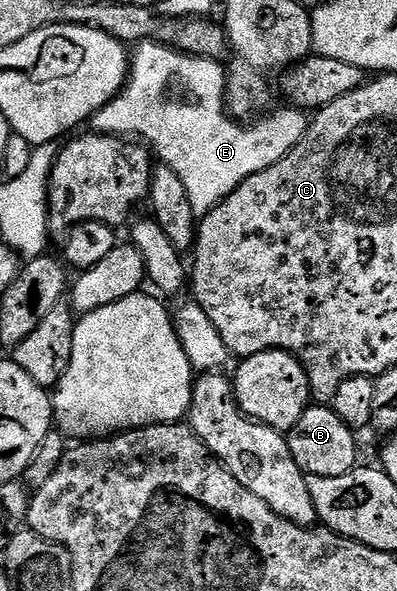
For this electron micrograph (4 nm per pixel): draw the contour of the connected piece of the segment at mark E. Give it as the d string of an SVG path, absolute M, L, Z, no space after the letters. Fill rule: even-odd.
M171 47L157 48L156 60L154 63L138 63L138 73L130 73L134 79L134 95L132 88L125 84L120 94L94 115L94 129L97 133L123 135L127 129L136 129L136 125L132 125L132 113L138 111L138 117L146 119L146 143L157 154L164 153L163 160L170 163L182 179L186 195L190 195L190 207L194 207L194 215L199 219L214 206L222 204L242 182L250 179L250 175L278 163L278 159L296 146L297 138L292 137L293 110L280 109L277 113L261 116L255 123L241 123L226 112L227 72L221 62L215 58L192 57Z

